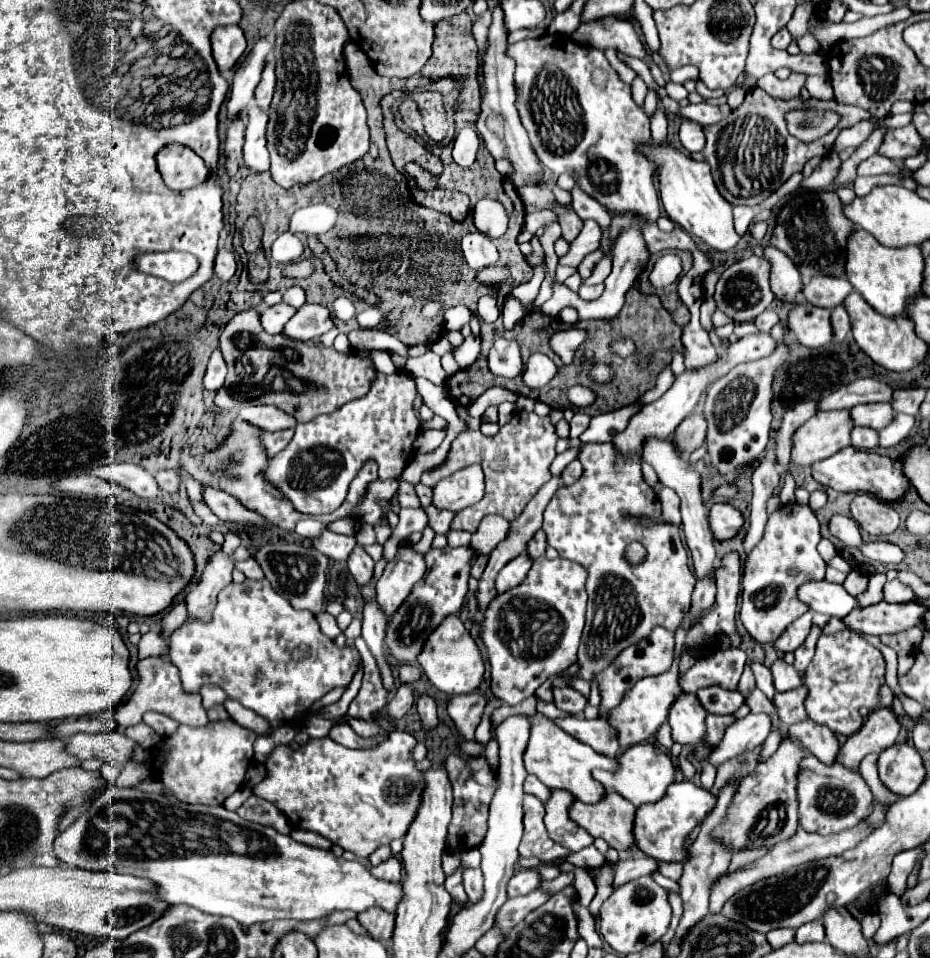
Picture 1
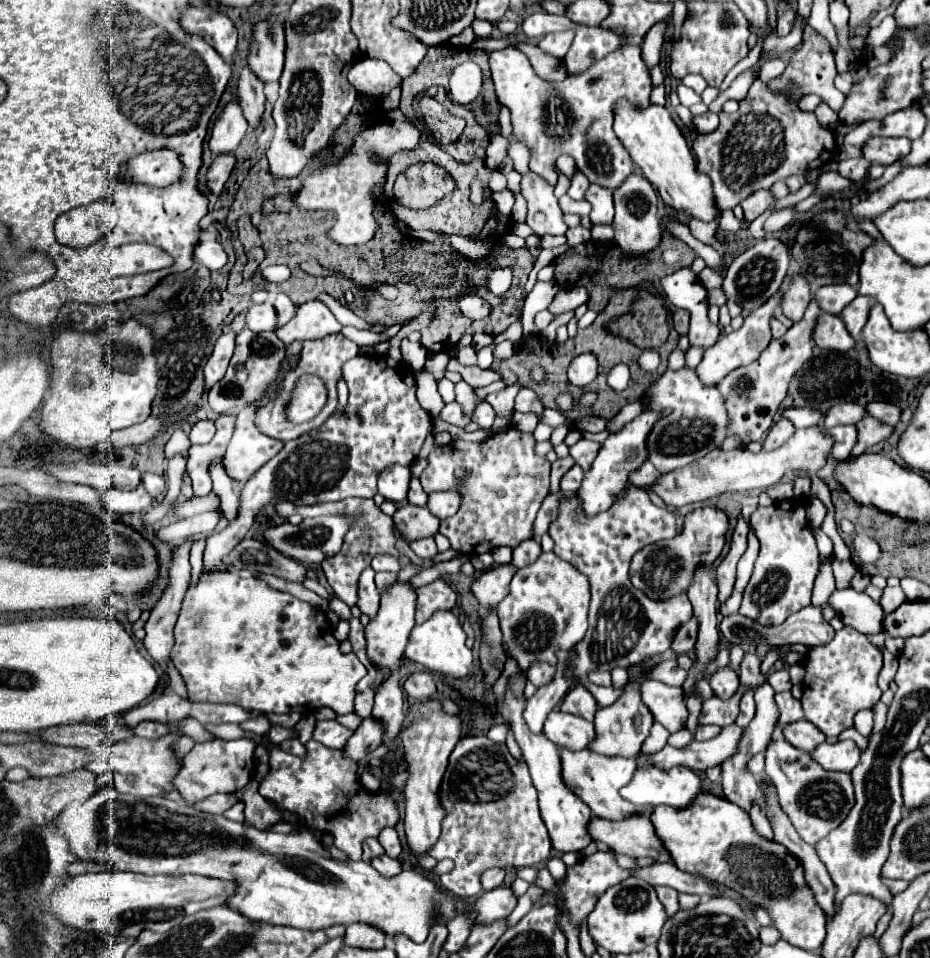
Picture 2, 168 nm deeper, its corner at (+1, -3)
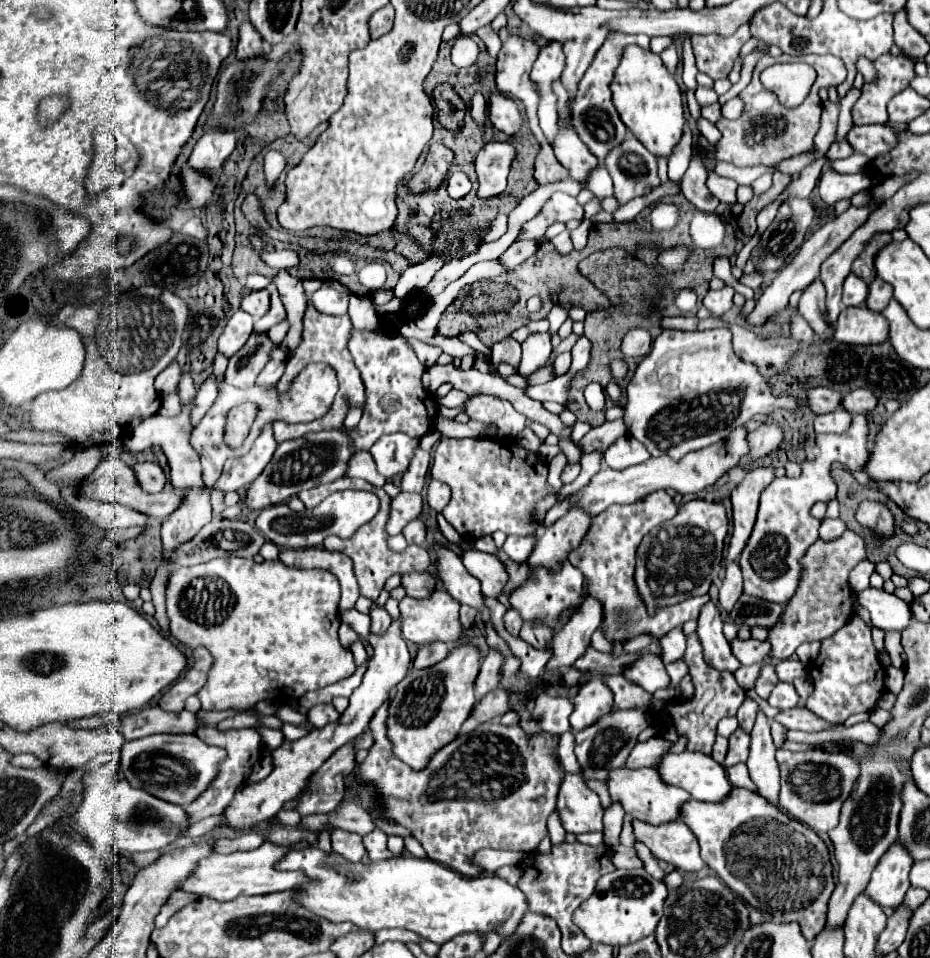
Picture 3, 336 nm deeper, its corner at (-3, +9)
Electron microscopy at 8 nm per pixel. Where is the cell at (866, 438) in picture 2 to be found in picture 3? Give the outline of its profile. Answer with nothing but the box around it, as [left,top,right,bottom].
[740,414,868,602]

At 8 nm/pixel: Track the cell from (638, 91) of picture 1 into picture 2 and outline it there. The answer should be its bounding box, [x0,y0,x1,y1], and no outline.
[642,18,670,68]

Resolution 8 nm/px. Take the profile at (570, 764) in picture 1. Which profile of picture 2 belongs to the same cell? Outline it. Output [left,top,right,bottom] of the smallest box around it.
[560,748,644,820]

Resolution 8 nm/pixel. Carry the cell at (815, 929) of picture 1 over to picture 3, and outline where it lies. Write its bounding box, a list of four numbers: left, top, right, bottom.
[682,788,834,940]

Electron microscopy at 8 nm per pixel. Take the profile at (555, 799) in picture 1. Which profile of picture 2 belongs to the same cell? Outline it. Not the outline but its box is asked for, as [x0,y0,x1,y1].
[500,694,592,852]

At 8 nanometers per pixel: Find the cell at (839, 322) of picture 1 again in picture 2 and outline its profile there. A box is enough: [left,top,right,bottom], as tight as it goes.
[840,296,872,340]

